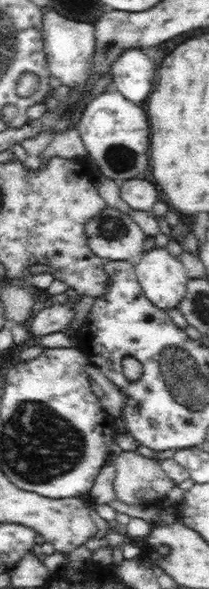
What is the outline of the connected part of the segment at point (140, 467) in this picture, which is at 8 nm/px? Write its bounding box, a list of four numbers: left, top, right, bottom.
[112,451,176,505]

